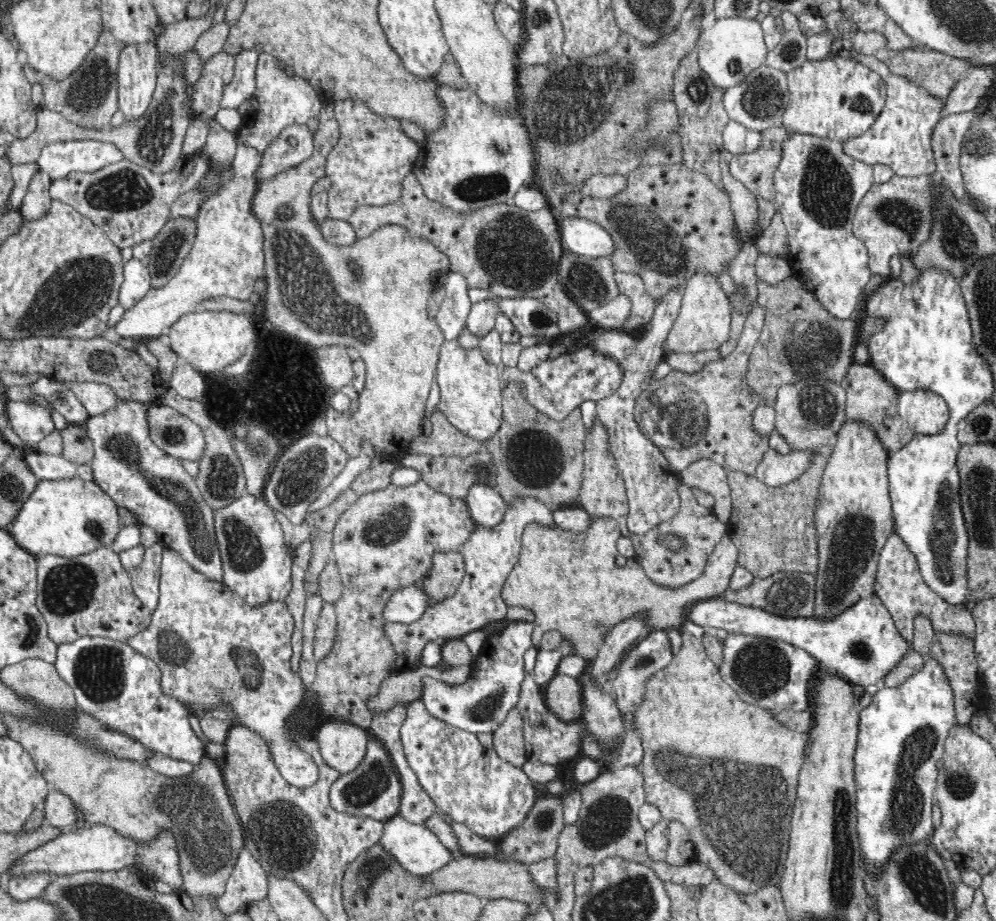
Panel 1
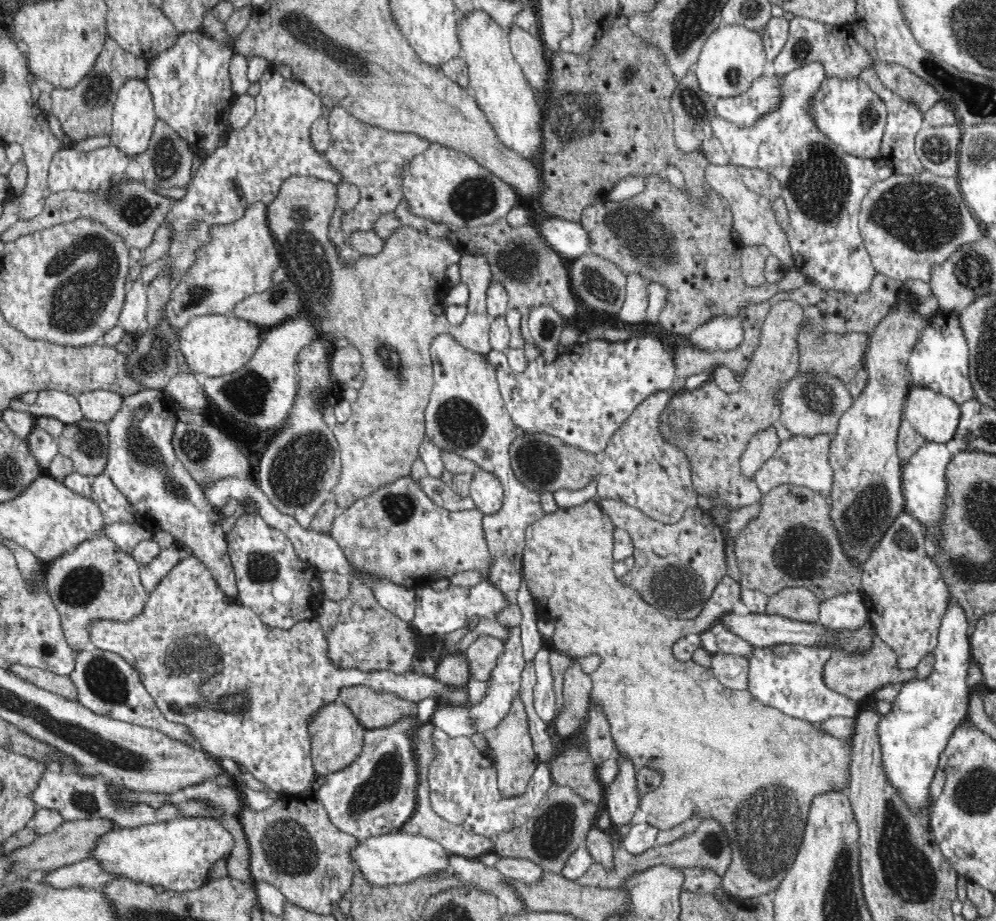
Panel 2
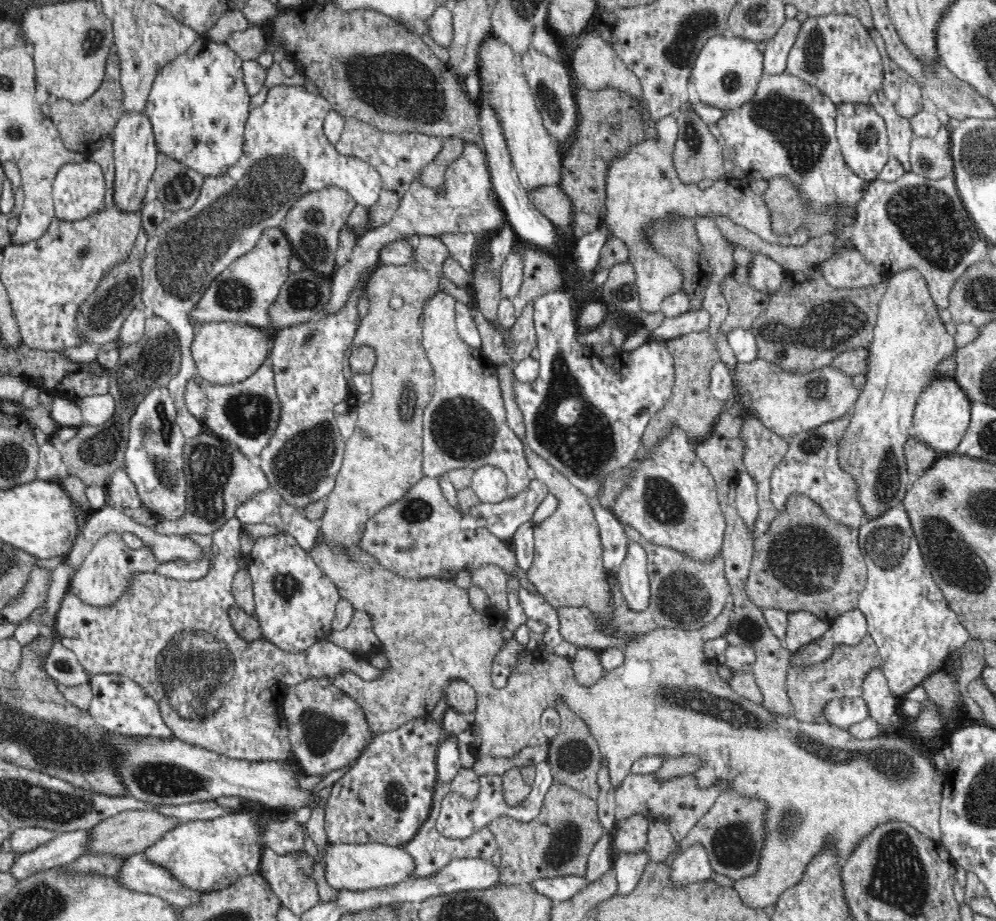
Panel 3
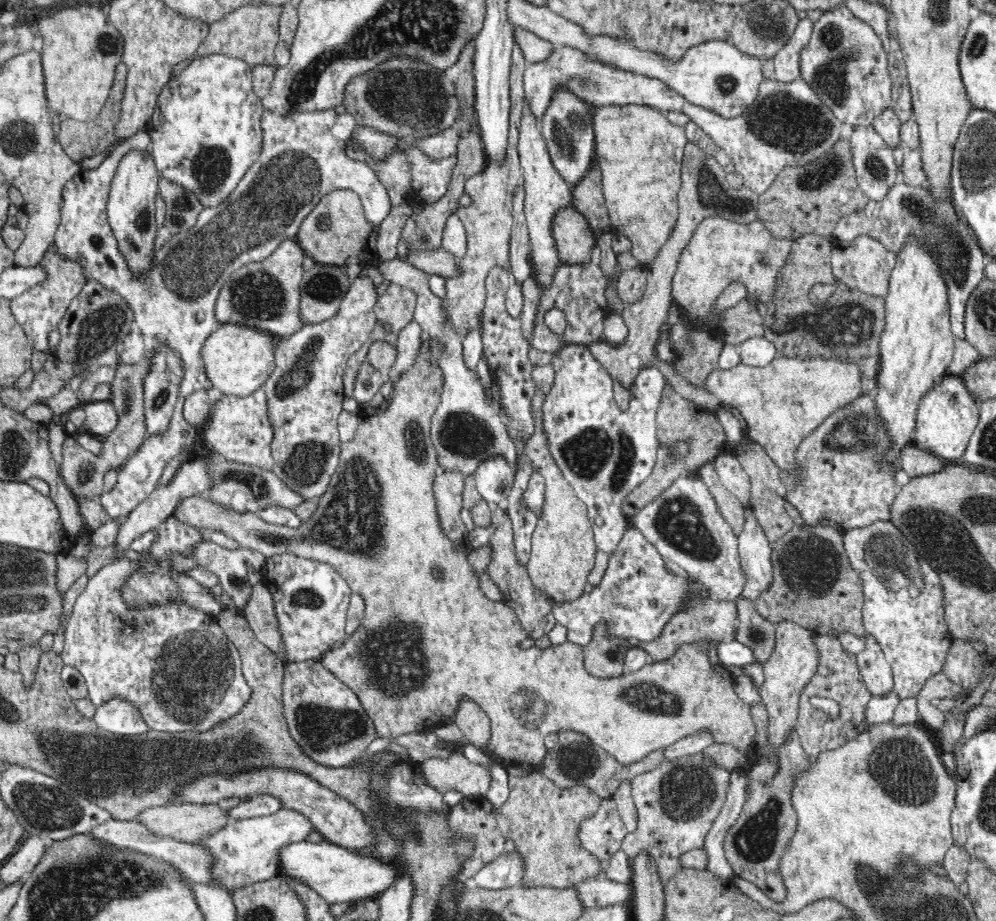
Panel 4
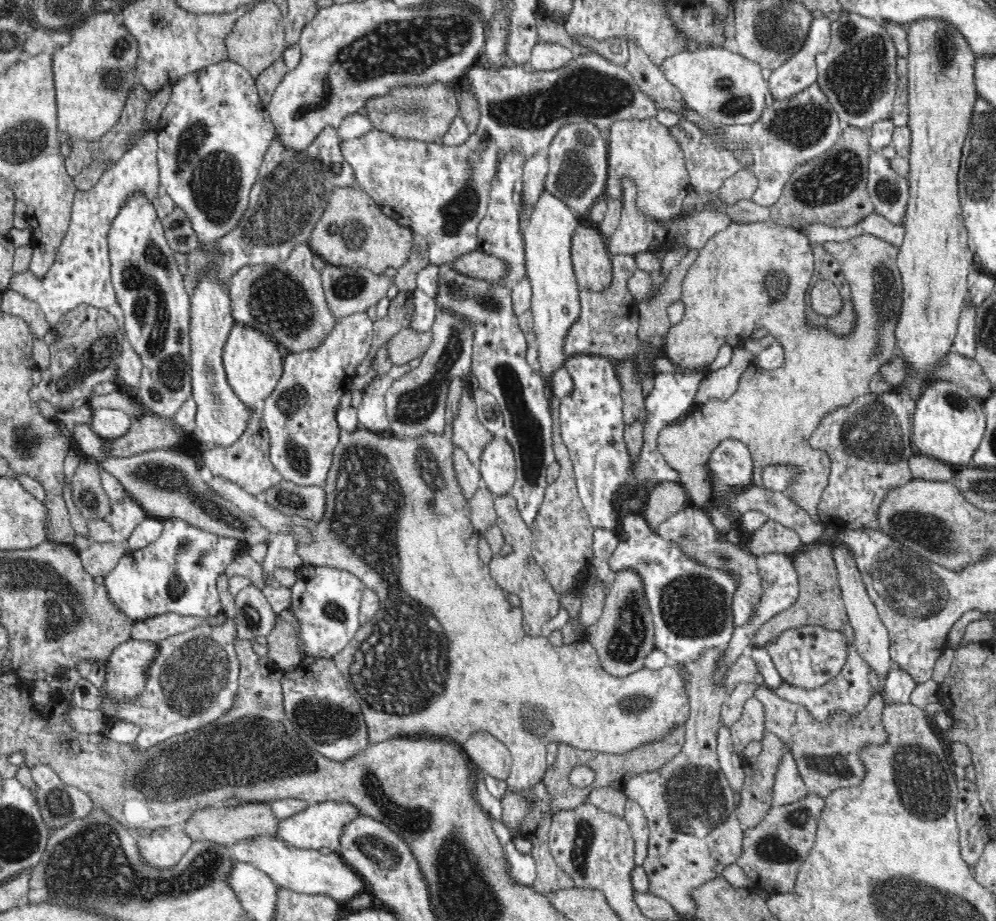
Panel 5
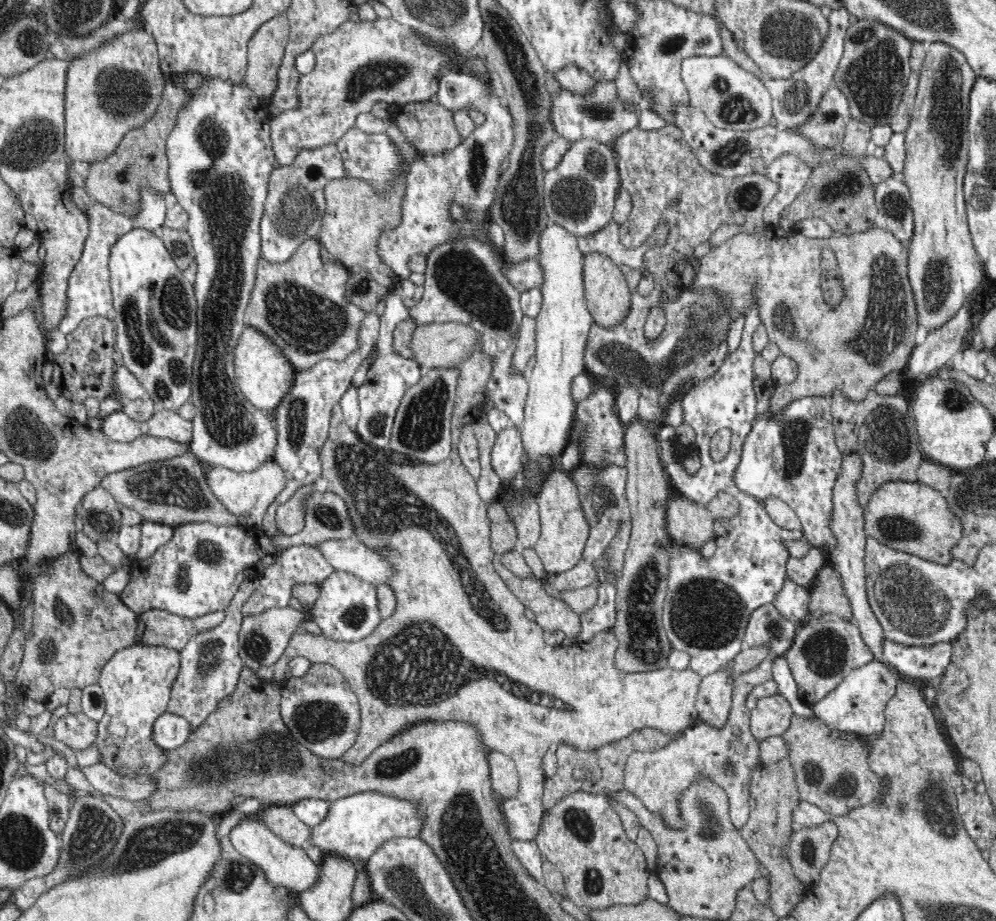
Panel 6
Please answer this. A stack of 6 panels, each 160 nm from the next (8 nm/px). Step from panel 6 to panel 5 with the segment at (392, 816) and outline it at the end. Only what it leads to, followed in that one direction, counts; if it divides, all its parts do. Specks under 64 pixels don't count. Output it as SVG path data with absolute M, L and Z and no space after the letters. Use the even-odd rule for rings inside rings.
M327 800L326 802L313 803L308 808L304 808L298 814L292 814L290 818L280 819L276 830L272 832L272 837L280 839L291 846L300 849L319 851L321 848L328 848L332 852L340 854L342 828L356 816L360 816L362 811L346 801Z

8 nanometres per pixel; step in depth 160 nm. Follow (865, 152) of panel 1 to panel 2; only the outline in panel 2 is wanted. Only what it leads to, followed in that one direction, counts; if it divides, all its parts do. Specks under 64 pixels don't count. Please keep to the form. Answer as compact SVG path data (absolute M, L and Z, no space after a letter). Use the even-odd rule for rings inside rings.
M873 66L860 70L861 79L875 92L887 106L887 122L880 142L880 152L874 160L876 167L885 166L892 168L894 174L898 175L918 175L925 171L922 162L917 159L915 151L915 136L925 125L923 120L924 113L915 109L915 106L907 100L902 100L897 94L894 94L889 88L886 88L880 77L876 74Z

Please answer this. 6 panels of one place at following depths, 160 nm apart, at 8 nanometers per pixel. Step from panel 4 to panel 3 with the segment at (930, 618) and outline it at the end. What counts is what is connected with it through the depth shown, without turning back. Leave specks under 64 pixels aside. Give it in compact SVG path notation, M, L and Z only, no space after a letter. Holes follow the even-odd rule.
M902 504L858 528L858 546L867 566L867 582L857 608L866 617L867 631L878 647L883 673L895 696L902 696L920 686L930 674L942 671L943 663L955 649L966 645L971 636L960 624L956 613L948 606L942 591L926 566L918 541L913 535L910 519Z

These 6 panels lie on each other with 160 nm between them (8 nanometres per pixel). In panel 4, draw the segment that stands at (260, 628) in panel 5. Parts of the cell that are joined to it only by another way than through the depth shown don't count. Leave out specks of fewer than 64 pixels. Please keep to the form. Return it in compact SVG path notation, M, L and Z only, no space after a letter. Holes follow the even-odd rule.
M208 540L194 544L192 546L192 556L190 557L200 567L204 567L218 576L224 592L231 598L231 602L234 603L236 610L239 610L243 614L244 606L250 600L250 590L252 590L253 585L253 582L250 582L250 579L248 579L248 566L251 565L255 570L259 571L265 567L267 557L258 550L252 550L243 546L235 549L227 549Z

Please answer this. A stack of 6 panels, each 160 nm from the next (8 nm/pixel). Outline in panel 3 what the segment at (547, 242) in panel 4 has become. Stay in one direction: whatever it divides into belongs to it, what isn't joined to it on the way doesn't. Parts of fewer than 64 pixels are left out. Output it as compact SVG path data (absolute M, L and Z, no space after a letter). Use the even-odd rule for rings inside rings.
M490 34L480 42L476 55L478 55L476 74L481 88L478 102L488 101L496 111L496 117L502 125L508 143L513 168L523 187L526 191L536 190L540 186L558 187L562 167L561 148L544 126L522 67L518 67L514 62L517 54L510 46L498 41L496 35Z

